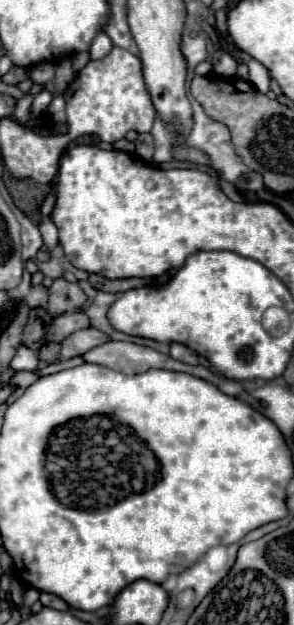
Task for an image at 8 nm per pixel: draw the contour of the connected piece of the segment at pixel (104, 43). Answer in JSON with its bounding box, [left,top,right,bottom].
[90,33,112,59]

